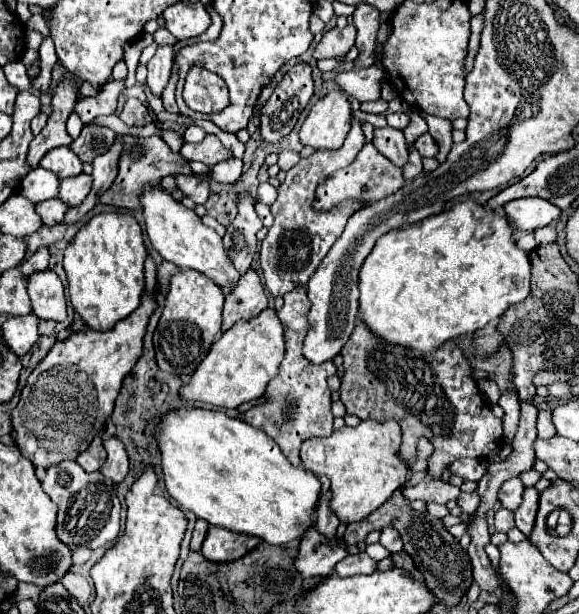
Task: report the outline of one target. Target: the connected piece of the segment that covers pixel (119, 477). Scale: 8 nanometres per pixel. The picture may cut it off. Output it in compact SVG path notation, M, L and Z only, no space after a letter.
M109 439L105 441L105 451L107 451L107 459L103 463L103 467L99 469L107 479L111 479L115 485L119 485L127 473L129 473L129 459L127 453L121 445L119 439Z

